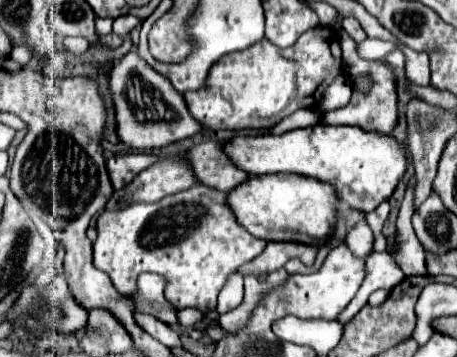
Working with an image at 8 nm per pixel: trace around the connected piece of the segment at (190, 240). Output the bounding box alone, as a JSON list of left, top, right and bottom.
[94,185,266,313]

